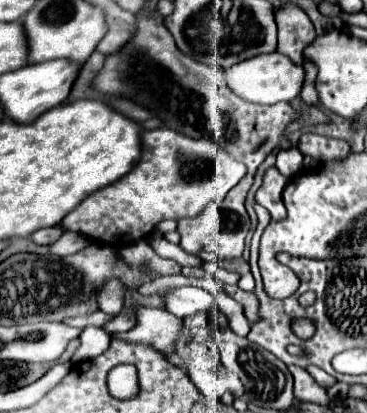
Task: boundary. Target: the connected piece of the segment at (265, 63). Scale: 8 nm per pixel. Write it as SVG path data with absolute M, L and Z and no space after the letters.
M270 52L270 54L258 54L252 58L246 58L230 68L222 68L224 70L224 80L228 84L228 88L240 96L242 100L248 100L252 104L276 104L280 100L292 102L300 90L302 90L302 82L304 82L304 68L292 64L292 60L280 52Z

